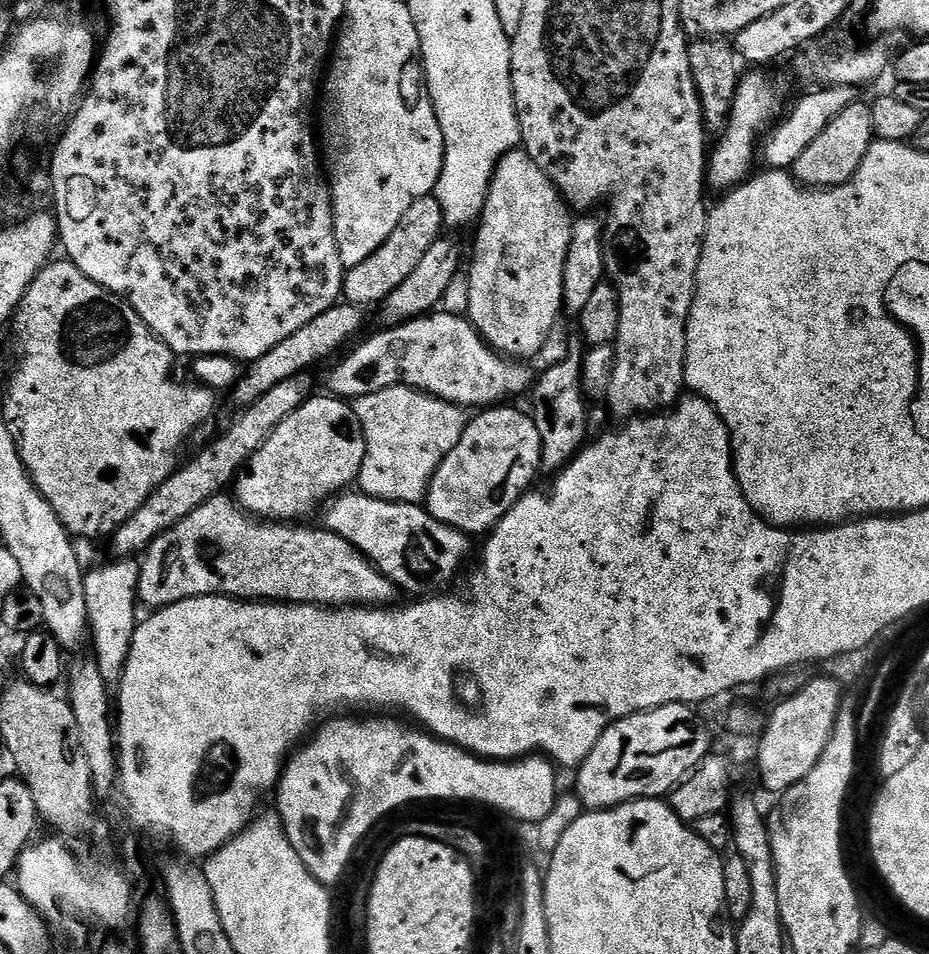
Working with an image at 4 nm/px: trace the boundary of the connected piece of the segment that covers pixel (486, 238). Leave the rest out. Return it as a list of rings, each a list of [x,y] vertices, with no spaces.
[[[522,150],[507,152],[502,157],[492,175],[486,206],[478,221],[478,227],[475,229],[477,230],[476,249],[472,252],[472,269],[468,272],[468,312],[466,311],[467,319],[471,320],[472,325],[480,331],[484,342],[497,352],[509,358],[528,358],[524,356],[536,356],[543,350],[544,343],[547,342],[548,335],[551,334],[552,327],[555,326],[556,319],[559,318],[564,308],[564,263],[568,257],[573,219],[573,213],[565,204],[563,196],[554,186],[554,182],[550,182],[550,178],[546,178],[546,174],[538,170],[538,162],[534,162],[534,158],[530,158]]]

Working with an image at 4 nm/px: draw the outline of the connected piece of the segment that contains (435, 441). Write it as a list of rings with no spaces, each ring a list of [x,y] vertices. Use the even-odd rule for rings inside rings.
[[[403,386],[360,396],[354,402],[354,407],[366,442],[366,458],[360,467],[359,491],[383,500],[420,504],[427,497],[428,487],[442,458],[446,458],[446,454],[458,446],[458,438],[462,438],[468,425],[469,413],[459,404],[451,404],[448,400],[429,396],[427,392]]]

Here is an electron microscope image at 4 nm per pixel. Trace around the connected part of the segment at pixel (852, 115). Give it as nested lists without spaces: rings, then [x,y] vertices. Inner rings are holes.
[[[857,102],[846,106],[842,114],[802,150],[802,154],[792,163],[790,169],[793,176],[805,186],[818,188],[833,188],[842,186],[854,178],[858,166],[862,166],[862,158],[866,158],[866,150],[870,150],[876,131],[874,130],[874,118],[871,107],[867,103]]]

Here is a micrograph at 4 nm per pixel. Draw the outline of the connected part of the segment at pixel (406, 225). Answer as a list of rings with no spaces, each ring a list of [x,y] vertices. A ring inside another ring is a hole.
[[[435,195],[418,198],[418,202],[414,202],[414,206],[406,210],[394,234],[390,234],[390,238],[386,238],[386,242],[382,242],[382,246],[374,250],[370,258],[366,258],[366,262],[345,271],[343,299],[347,303],[361,306],[379,305],[390,293],[398,290],[398,286],[402,286],[406,278],[410,278],[414,266],[418,266],[418,261],[426,255],[426,250],[430,250],[430,246],[441,239],[443,232],[440,231],[445,231],[445,228],[442,206],[438,206]]]

